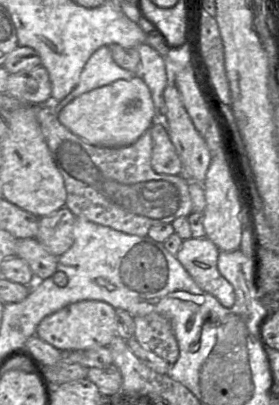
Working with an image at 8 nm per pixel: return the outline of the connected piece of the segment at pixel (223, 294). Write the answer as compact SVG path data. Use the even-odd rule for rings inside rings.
M191 237L182 242L176 258L202 290L213 295L224 307L231 307L235 293L233 286L218 271L219 252L209 238Z

